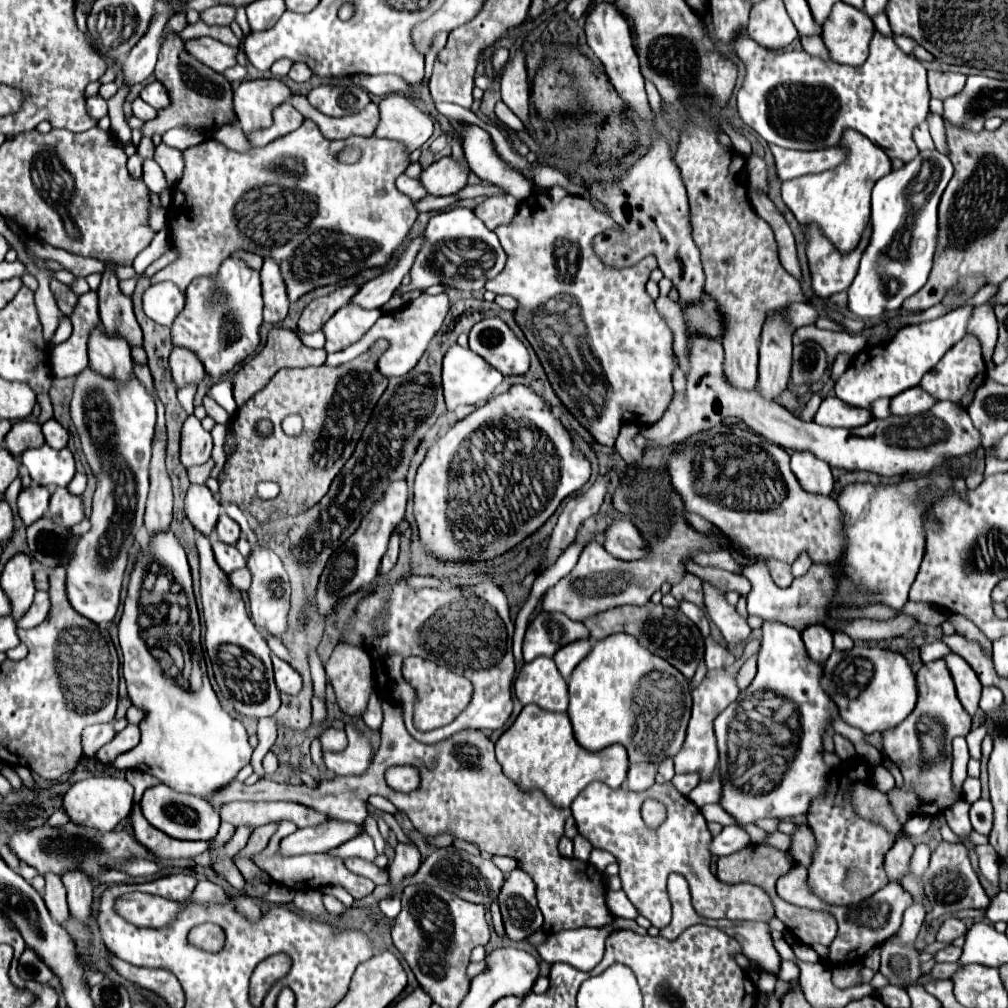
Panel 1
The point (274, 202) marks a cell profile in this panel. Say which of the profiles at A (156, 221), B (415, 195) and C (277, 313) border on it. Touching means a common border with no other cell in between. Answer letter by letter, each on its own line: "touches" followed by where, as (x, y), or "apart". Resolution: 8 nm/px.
A: touches (166, 217)
B: touches (402, 192)
C: touches (281, 276)

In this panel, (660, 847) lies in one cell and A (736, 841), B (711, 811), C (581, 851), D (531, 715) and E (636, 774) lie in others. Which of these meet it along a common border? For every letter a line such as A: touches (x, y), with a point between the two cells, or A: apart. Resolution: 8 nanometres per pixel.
A: touches (709, 847)
B: touches (703, 815)
C: touches (586, 839)
D: touches (604, 783)
E: touches (638, 791)

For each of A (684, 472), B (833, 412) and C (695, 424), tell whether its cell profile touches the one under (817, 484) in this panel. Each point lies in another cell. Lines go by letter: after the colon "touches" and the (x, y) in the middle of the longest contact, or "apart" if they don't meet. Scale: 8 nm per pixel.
A: touches (801, 484)
B: apart
C: touches (814, 455)

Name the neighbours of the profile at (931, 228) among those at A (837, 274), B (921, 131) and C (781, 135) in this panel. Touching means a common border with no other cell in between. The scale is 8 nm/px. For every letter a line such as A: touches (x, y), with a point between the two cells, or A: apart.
A: touches (860, 257)
B: touches (926, 149)
C: touches (913, 157)

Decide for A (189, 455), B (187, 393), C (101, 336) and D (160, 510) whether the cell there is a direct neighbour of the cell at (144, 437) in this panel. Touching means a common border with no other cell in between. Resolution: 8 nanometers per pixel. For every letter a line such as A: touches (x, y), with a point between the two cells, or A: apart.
A: apart
B: apart
C: touches (109, 376)
D: touches (148, 476)

